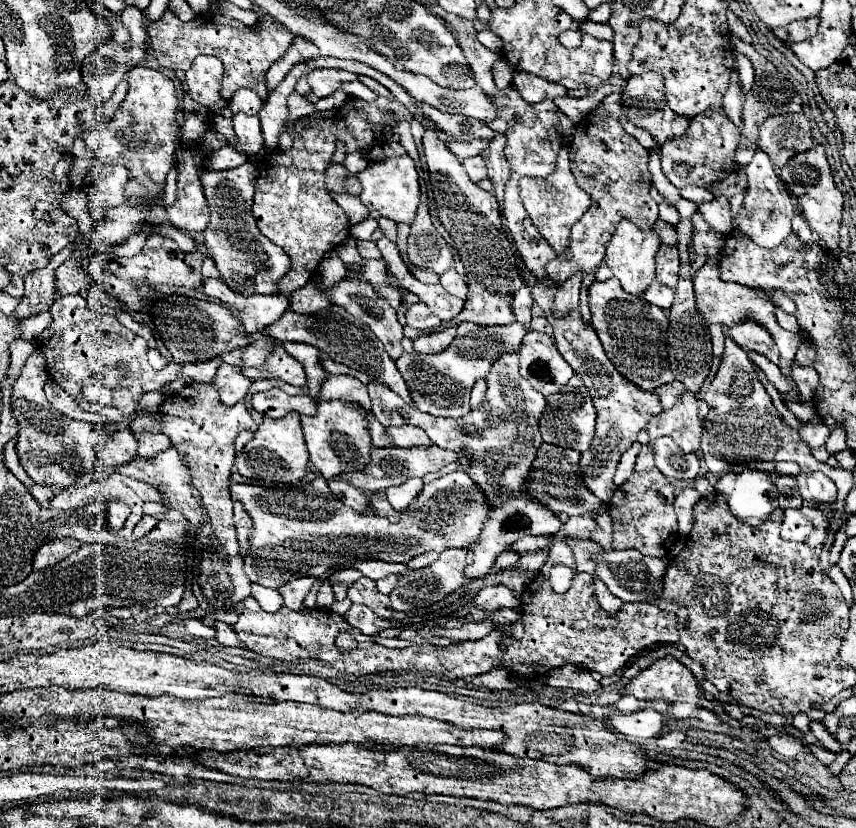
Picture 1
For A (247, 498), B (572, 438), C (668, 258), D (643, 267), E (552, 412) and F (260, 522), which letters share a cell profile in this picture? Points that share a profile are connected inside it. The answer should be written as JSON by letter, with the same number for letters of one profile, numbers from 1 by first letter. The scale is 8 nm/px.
{"A":1,"B":2,"C":3,"D":4,"E":2,"F":1}

